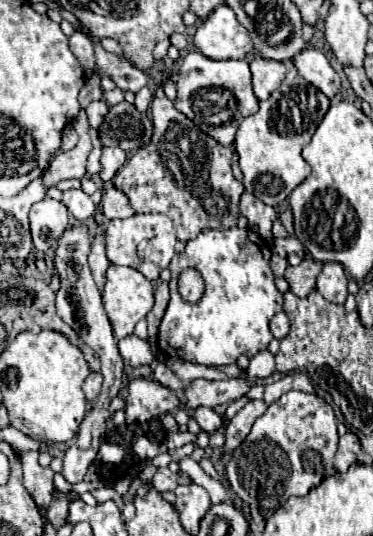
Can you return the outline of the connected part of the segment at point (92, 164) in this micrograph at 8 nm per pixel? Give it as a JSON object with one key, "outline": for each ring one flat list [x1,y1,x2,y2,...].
{"outline":[[93,148,90,152,86,164,86,170,88,174,99,174,101,171,100,157,102,150,99,148]]}

